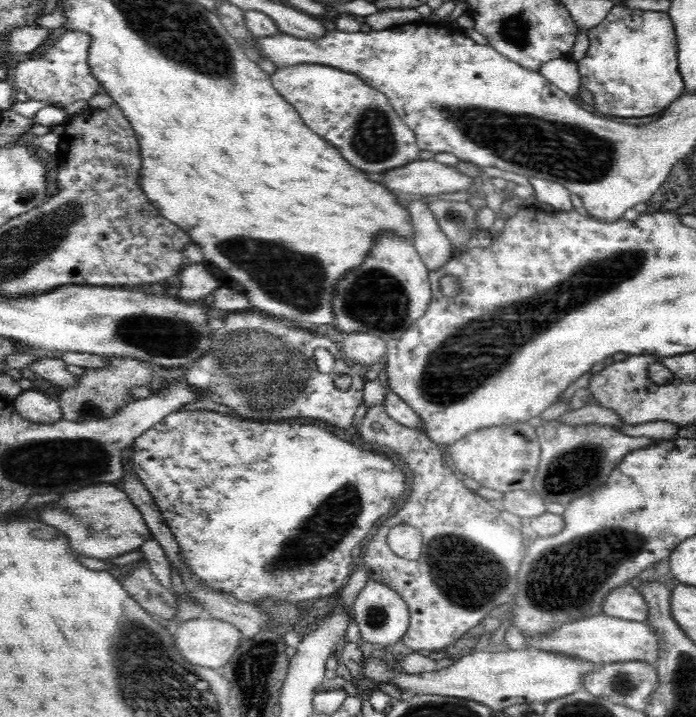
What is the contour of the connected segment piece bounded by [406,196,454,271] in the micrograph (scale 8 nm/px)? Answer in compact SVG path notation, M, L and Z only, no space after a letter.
M412 196L412 200L413 201L407 203L408 206L406 206L414 227L412 241L420 255L420 259L422 259L422 262L426 264L428 270L433 271L434 269L439 269L454 256L454 247L452 247L452 243L450 243L450 239L446 237L444 231L440 229L438 219L434 217L432 209L422 203L420 197Z

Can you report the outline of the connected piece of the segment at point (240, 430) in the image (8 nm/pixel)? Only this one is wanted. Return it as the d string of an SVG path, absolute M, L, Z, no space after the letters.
M178 410L166 416L153 428L142 432L133 444L132 458L135 474L142 481L144 488L150 492L152 499L160 510L164 522L170 527L181 550L181 557L189 572L195 574L212 590L218 590L235 596L238 600L262 604L268 598L275 598L279 602L302 602L312 598L328 597L333 592L342 590L348 582L352 571L352 550L356 544L368 536L372 524L382 514L386 514L389 504L400 500L406 492L406 476L394 465L392 459L384 455L382 450L374 447L358 446L343 440L332 432L326 432L313 424L294 424L294 422L270 422L258 424L258 421L248 421L231 416L224 416L212 410Z

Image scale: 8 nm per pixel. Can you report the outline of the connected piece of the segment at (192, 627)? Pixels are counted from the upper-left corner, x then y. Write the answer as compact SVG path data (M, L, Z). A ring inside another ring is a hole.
M199 617L181 622L173 639L178 652L188 662L214 669L226 664L243 640L233 624Z

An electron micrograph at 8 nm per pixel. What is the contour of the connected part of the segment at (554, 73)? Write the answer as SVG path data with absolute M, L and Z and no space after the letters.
M553 58L540 65L539 73L568 96L578 96L581 76L576 61L570 58Z

